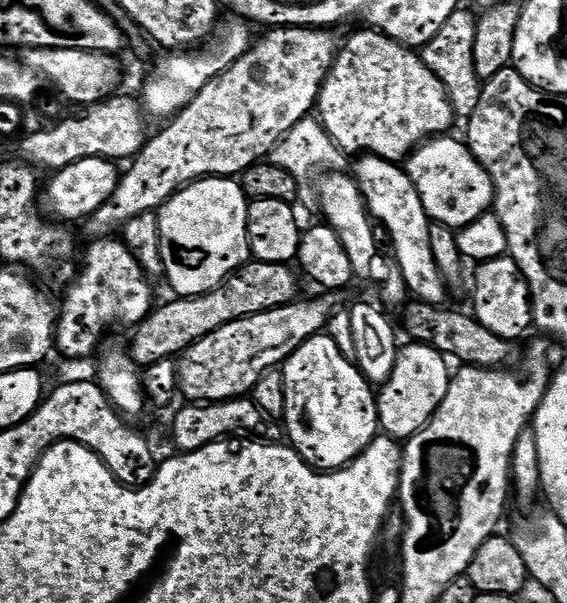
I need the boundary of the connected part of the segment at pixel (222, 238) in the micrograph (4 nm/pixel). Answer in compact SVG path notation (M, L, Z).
M206 176L185 185L158 209L160 217L160 249L164 276L172 283L177 297L197 296L214 290L220 283L249 263L248 205L250 200L241 188L241 181L222 176Z

